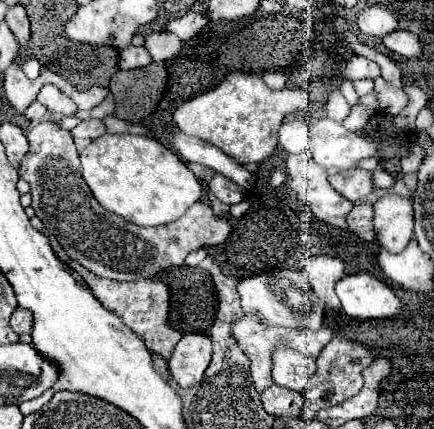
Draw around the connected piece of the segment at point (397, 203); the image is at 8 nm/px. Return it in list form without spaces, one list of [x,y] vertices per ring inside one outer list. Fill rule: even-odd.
[[[395,194],[383,196],[375,202],[375,238],[381,248],[399,254],[413,238],[413,208],[409,198]]]

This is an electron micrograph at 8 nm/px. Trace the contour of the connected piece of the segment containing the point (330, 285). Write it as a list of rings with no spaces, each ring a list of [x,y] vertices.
[[[315,256],[307,268],[309,272],[309,282],[317,294],[317,298],[333,308],[339,310],[339,298],[335,296],[335,284],[337,280],[343,276],[345,272],[345,264],[339,258],[331,258],[331,256]]]

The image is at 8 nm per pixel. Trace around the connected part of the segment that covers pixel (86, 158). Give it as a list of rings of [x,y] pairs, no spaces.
[[[103,134],[81,152],[83,180],[97,202],[125,220],[139,226],[161,226],[175,222],[195,204],[201,194],[201,182],[187,164],[157,140],[133,134]]]

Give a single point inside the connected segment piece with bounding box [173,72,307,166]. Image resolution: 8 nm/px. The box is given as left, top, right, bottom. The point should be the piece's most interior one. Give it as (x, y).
(241, 116)

